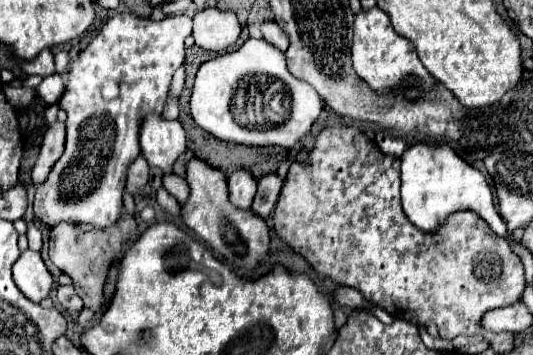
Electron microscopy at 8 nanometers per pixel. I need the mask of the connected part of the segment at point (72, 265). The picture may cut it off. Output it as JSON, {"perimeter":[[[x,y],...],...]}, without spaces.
{"perimeter":[[[121,209],[121,217],[115,225],[107,229],[99,229],[93,225],[73,225],[73,223],[59,223],[51,229],[51,241],[49,241],[49,257],[53,265],[57,265],[63,273],[67,273],[73,279],[73,287],[77,295],[83,299],[83,303],[97,311],[103,297],[103,285],[107,271],[115,257],[123,251],[125,241],[135,233],[135,219],[127,213],[127,209]]]}

